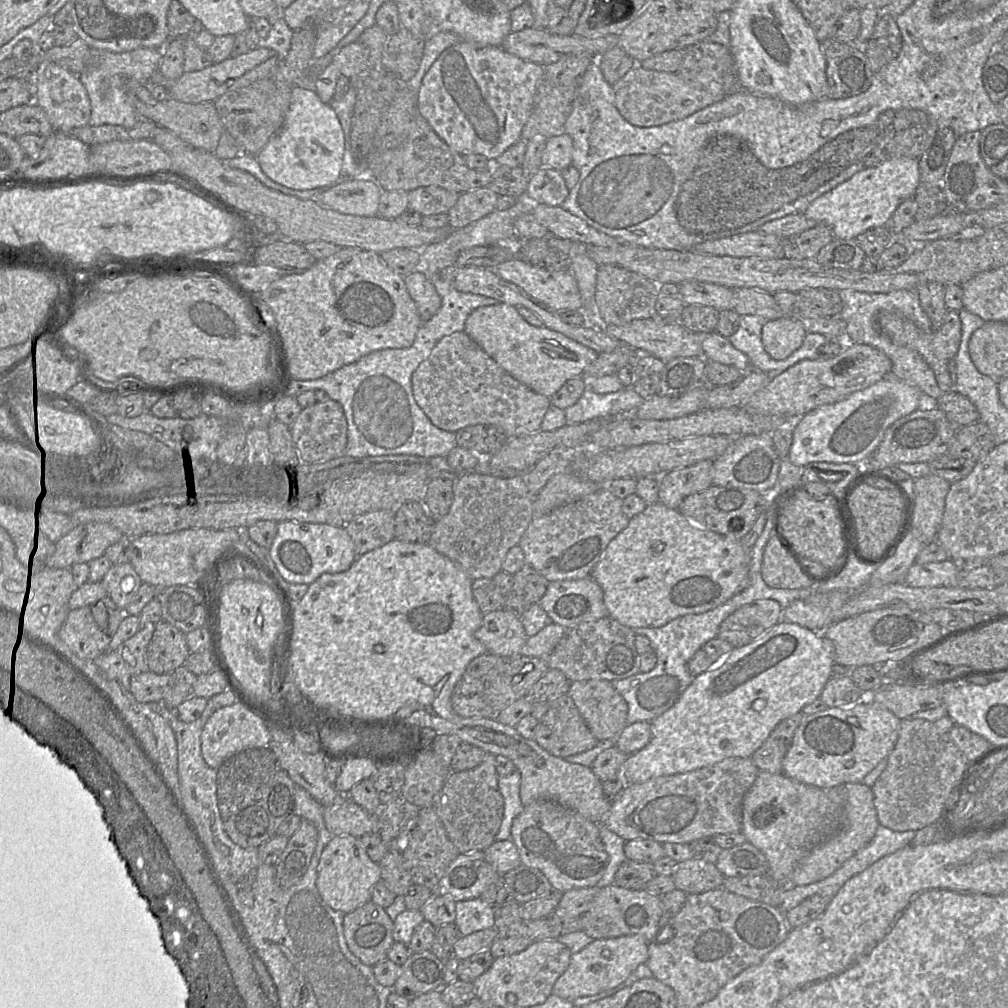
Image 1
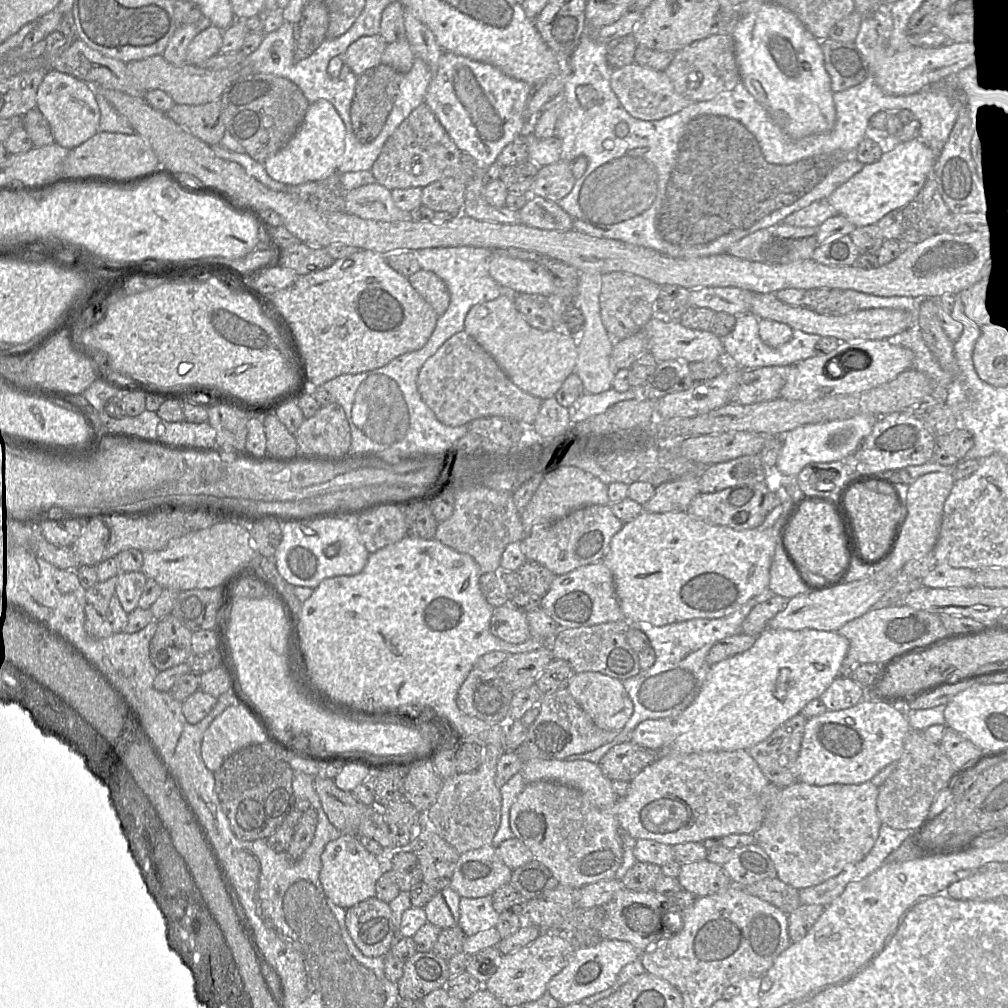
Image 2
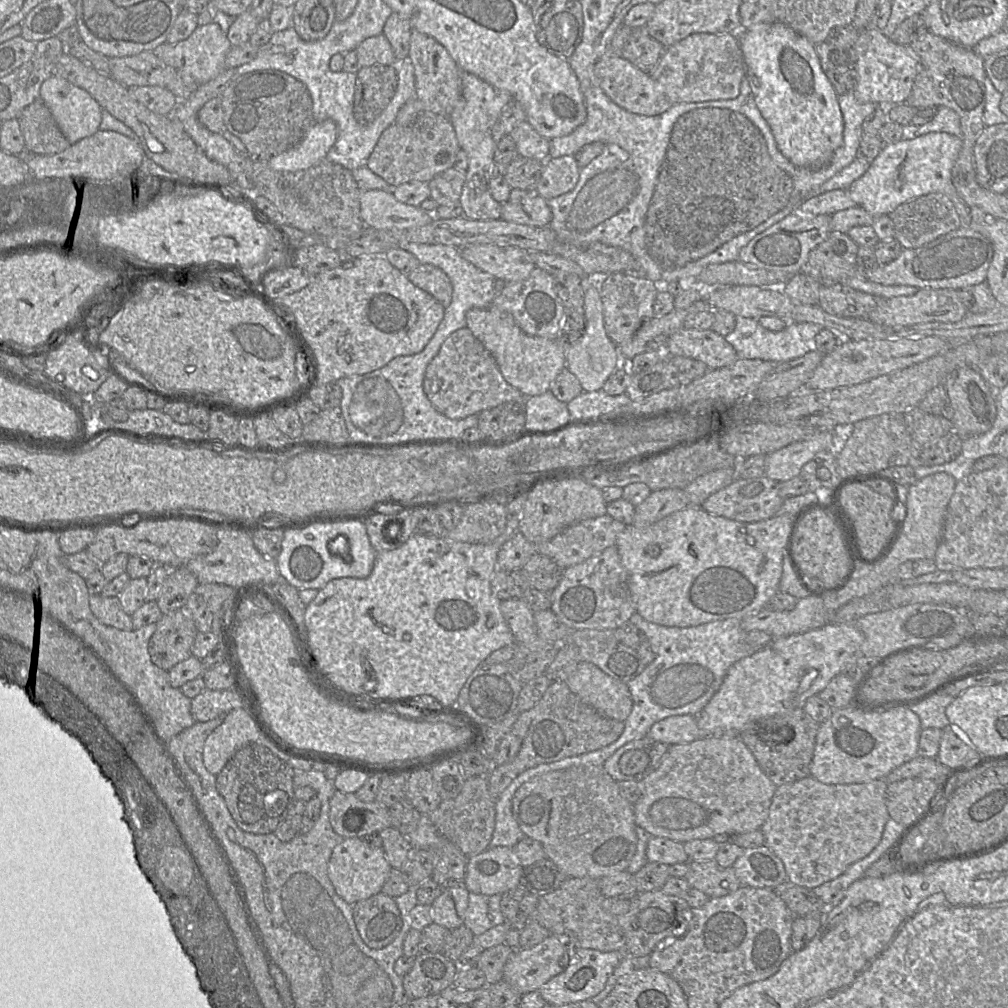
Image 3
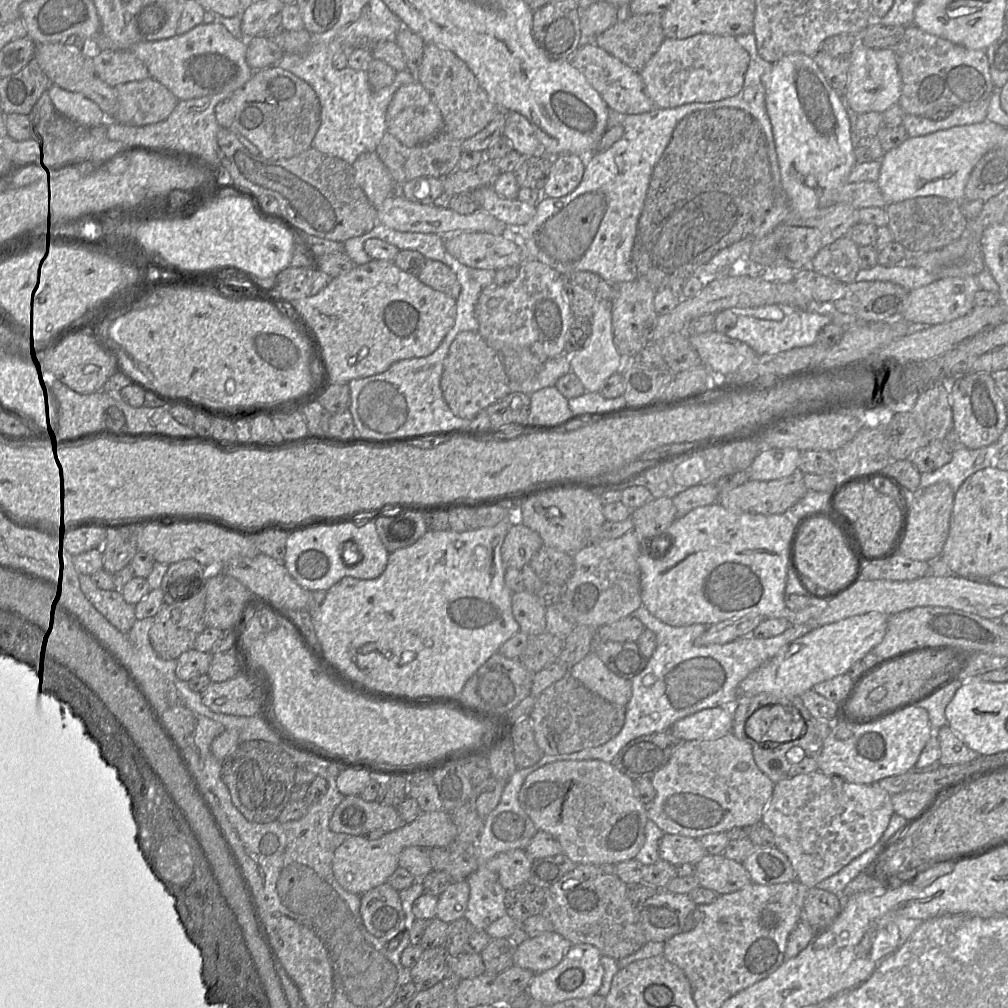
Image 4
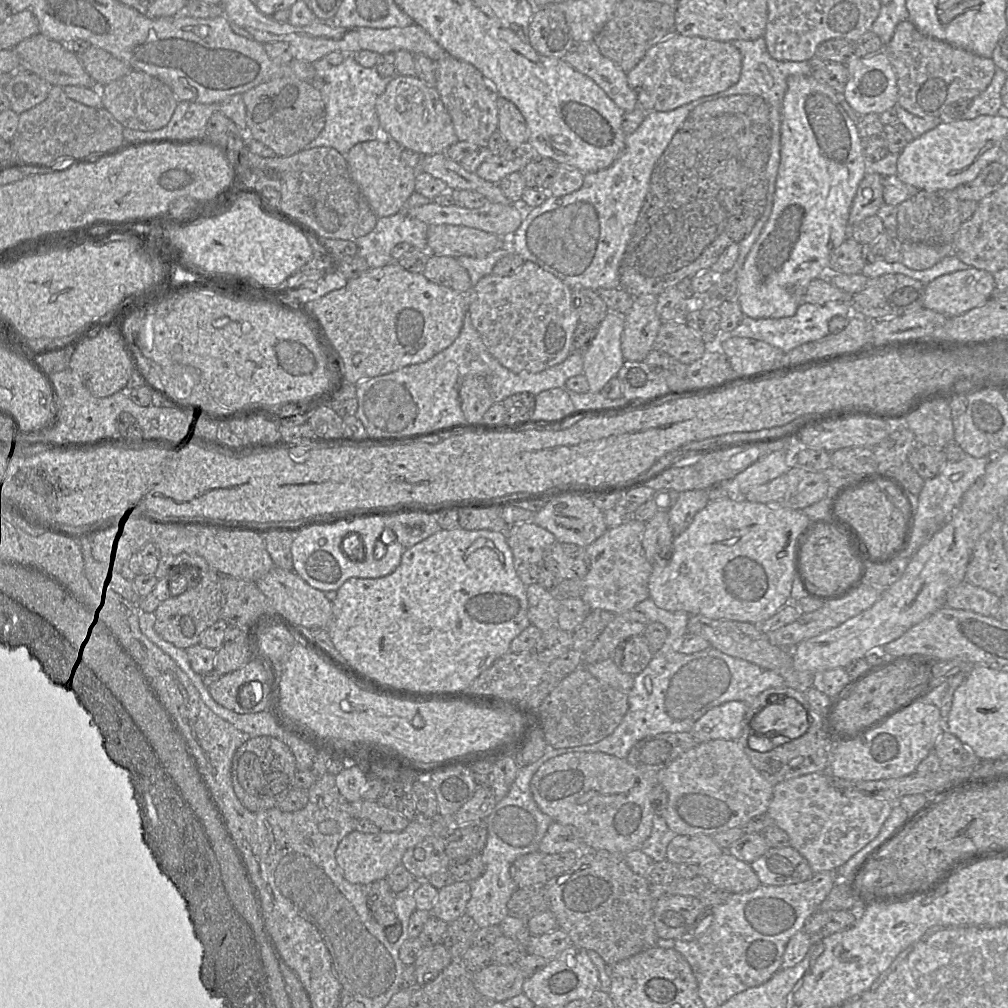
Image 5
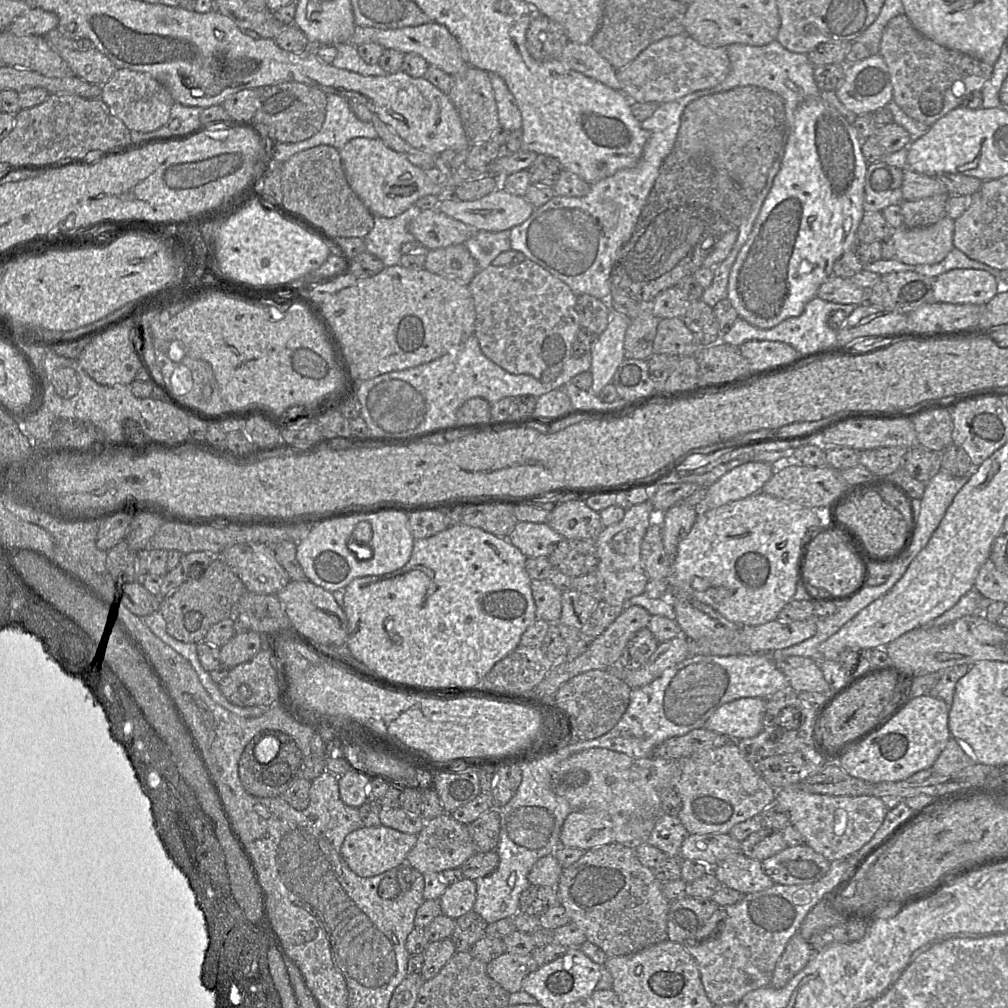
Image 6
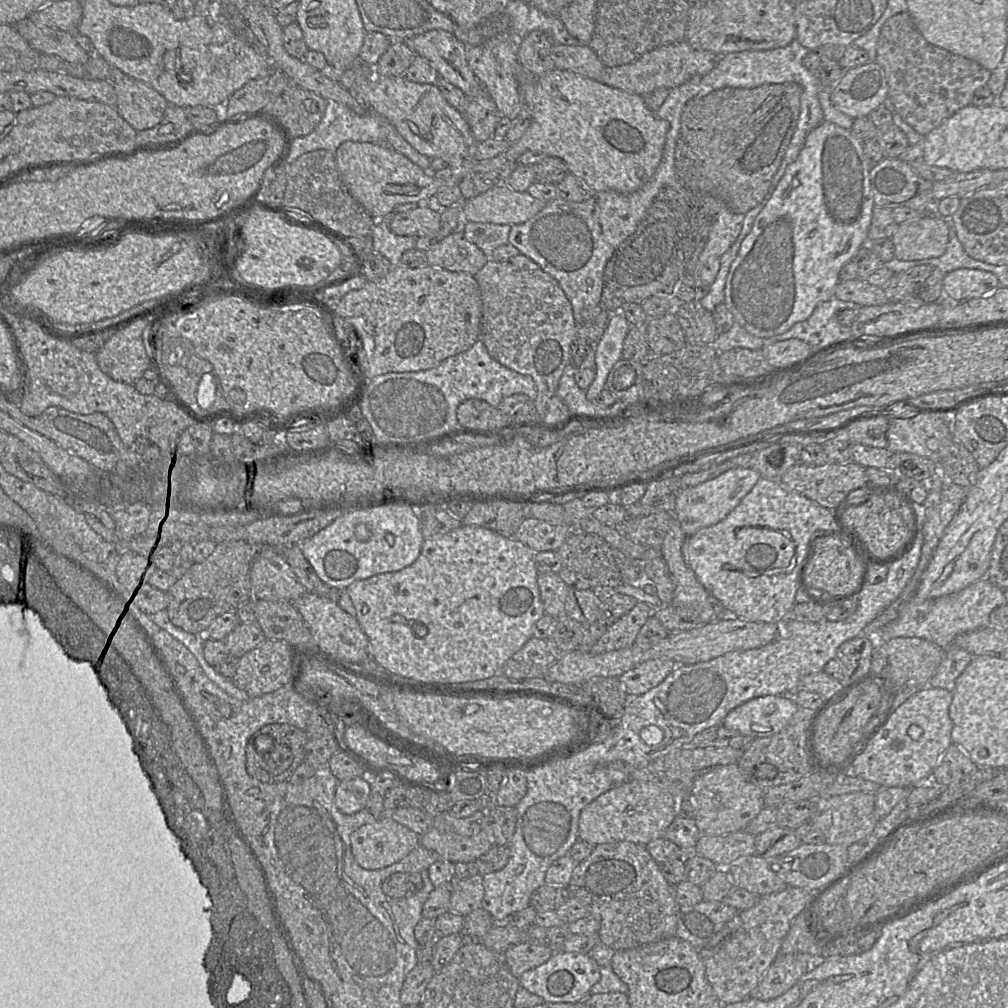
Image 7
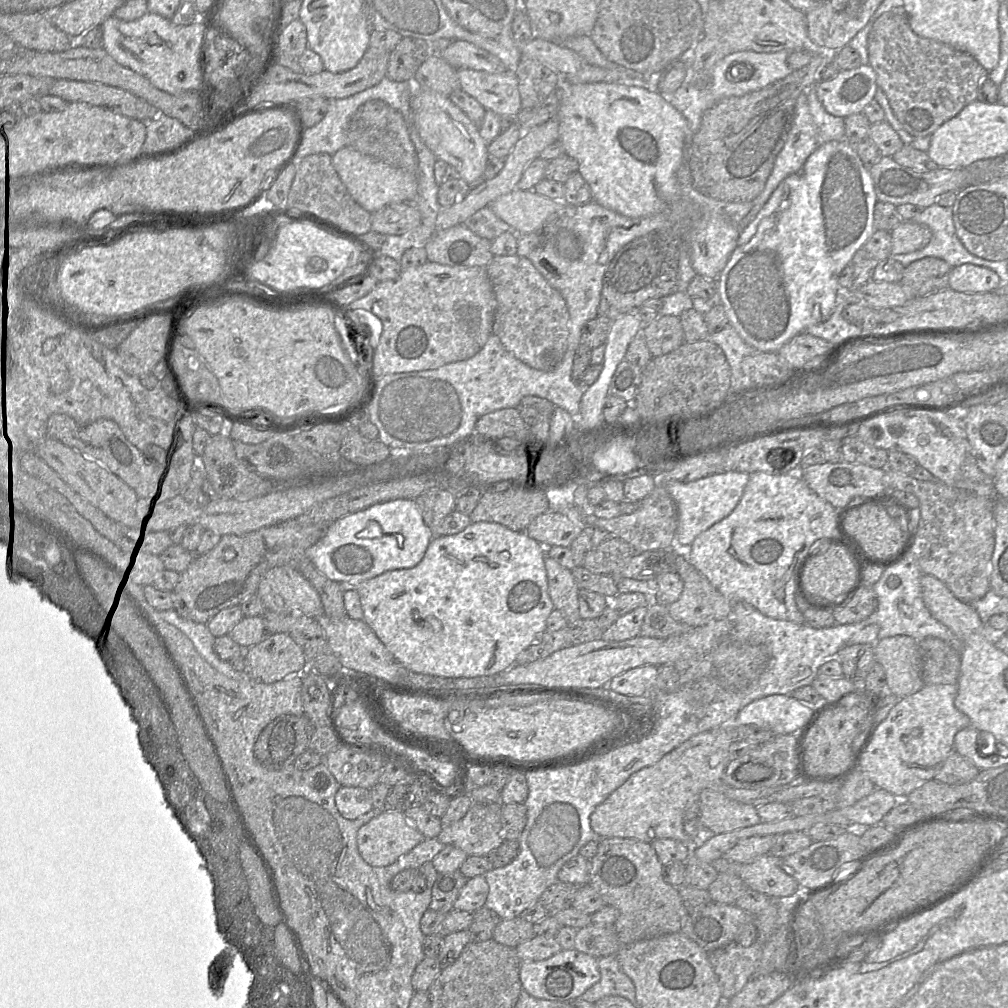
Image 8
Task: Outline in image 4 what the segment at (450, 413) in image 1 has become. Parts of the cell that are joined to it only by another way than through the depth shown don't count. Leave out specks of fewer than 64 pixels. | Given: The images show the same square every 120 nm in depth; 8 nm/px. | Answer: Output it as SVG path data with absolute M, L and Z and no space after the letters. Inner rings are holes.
M478 332L457 334L444 361L440 380L443 398L456 417L473 419L481 410L508 395L509 383L500 353L489 346Z

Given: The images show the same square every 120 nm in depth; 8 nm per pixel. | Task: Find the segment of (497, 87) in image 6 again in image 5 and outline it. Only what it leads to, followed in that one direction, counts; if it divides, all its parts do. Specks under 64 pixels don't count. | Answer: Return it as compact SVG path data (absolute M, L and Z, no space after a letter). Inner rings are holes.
M498 97L498 127L508 145L527 146L529 137L526 121L517 107L509 100Z

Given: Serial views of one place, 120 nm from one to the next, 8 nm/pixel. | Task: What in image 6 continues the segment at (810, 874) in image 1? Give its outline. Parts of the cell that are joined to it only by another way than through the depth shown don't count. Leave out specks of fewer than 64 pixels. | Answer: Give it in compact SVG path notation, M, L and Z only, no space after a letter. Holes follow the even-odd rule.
M798 784L777 790L776 802L789 812L790 824L803 836L804 843L830 862L858 851L882 825L892 801L873 795L830 796L808 793Z

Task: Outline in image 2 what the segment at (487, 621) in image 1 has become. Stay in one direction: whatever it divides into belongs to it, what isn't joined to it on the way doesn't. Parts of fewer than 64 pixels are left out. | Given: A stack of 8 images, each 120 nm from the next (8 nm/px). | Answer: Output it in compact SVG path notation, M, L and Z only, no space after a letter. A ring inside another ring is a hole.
M509 603L494 607L490 631L493 635L512 644L525 642L532 636L526 613L517 610Z

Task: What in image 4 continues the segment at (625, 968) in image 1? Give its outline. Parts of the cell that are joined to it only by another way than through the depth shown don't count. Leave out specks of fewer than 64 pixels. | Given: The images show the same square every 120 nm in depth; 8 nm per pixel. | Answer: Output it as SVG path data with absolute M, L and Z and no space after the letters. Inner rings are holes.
M571 944L558 965L534 975L527 987L531 1001L556 1004L568 999L587 998L598 994L603 980L602 953L590 944Z

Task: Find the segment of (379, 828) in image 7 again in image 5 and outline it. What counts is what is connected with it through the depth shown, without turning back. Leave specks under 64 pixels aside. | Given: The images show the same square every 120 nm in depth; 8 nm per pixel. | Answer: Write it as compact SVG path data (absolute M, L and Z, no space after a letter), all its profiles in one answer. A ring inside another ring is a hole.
M420 818L410 821L402 831L379 833L362 833L357 830L345 836L336 849L336 861L347 881L354 884L368 885L377 880L386 879L388 874L398 865L402 864L405 852L422 842L429 836L447 837L453 826L452 819Z

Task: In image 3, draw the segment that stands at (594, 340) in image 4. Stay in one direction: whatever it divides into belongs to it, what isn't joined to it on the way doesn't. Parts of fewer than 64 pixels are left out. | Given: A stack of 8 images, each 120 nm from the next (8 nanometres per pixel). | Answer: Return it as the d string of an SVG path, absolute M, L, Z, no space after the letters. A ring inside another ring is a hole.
M586 281L583 308L585 328L577 341L566 346L566 368L577 377L583 391L592 392L601 389L620 365L620 354L618 346L610 340L604 328L603 306L597 282Z

